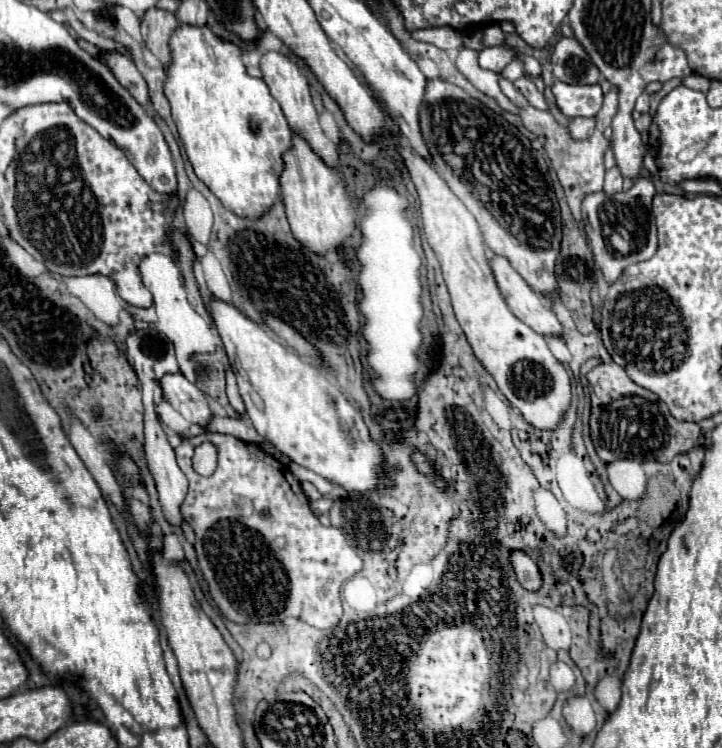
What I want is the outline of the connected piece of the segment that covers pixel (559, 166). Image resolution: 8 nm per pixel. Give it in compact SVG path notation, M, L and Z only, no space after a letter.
M499 78L499 84L501 84L503 94L519 108L519 118L521 118L523 126L525 126L529 132L537 134L537 136L545 136L543 148L545 148L545 152L547 152L547 156L549 156L549 160L551 160L551 166L555 168L557 178L559 178L559 182L561 182L561 186L563 186L563 190L565 190L565 198L567 198L567 204L569 204L569 208L571 208L571 214L573 214L573 218L581 224L581 222L583 222L583 220L581 220L581 202L583 202L583 198L585 198L587 194L601 192L601 188L603 188L603 178L605 178L603 156L605 156L605 150L609 148L609 140L605 140L603 130L611 124L611 118L615 116L615 110L617 110L617 94L615 94L615 88L611 88L611 90L605 94L603 108L601 108L599 114L597 114L597 128L595 128L595 134L593 134L591 138L587 138L587 140L575 142L575 140L571 140L571 136L569 136L569 132L567 132L565 126L557 124L555 118L553 118L549 112L535 110L535 108L523 98L523 94L519 94L519 92L515 90L515 86L513 86L509 80Z

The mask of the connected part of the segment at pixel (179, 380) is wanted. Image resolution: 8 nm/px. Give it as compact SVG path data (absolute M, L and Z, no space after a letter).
M165 374L159 380L163 398L177 410L181 416L195 424L207 424L211 410L207 406L205 394L191 384L183 374Z

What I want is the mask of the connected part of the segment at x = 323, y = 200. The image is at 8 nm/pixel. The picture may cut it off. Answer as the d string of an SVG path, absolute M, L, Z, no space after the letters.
M293 134L293 148L283 156L285 170L281 176L281 198L287 208L287 220L297 242L307 246L313 254L327 254L337 248L355 228L355 208L351 204L343 176L325 166L311 150L311 146Z

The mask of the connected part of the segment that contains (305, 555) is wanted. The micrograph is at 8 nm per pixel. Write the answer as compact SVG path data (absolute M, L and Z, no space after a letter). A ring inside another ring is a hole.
M201 434L201 436L195 436L191 440L185 440L181 442L177 448L175 448L175 456L177 456L177 464L179 468L183 470L183 474L187 476L189 480L189 492L187 492L187 498L181 506L181 512L185 516L185 520L189 522L189 526L193 528L195 532L195 550L197 550L197 560L199 560L199 568L203 572L203 578L209 586L209 594L213 598L213 602L219 606L221 614L231 620L231 622L237 622L237 624L277 624L277 622L285 622L287 618L299 618L303 622L307 622L309 626L315 626L319 630L327 630L327 628L333 628L339 624L341 616L343 616L343 608L341 608L341 598L339 598L339 588L341 584L351 578L353 574L357 574L361 568L363 568L363 560L357 556L357 552L347 544L343 532L339 528L325 528L321 526L321 522L317 520L317 516L311 512L309 508L309 500L307 496L303 494L301 490L301 484L299 480L281 464L277 462L271 454L267 454L265 450L261 450L257 444L245 444L243 440L235 438L235 436L229 436L229 434ZM201 442L213 442L217 448L219 448L219 464L215 468L215 472L211 476L201 476L193 470L191 466L191 456L193 456L193 450L195 446L199 446Z

